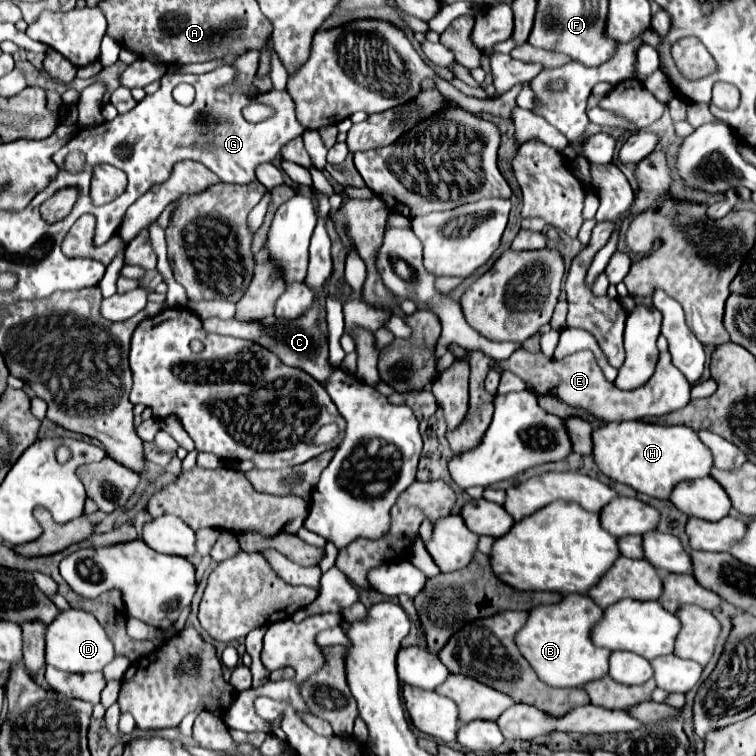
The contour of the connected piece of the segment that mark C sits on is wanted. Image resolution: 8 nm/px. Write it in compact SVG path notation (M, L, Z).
M317 304L313 306L313 310L309 310L305 316L297 318L297 320L279 320L275 316L267 318L267 326L265 320L259 322L237 322L237 320L221 320L221 318L207 318L203 320L203 328L207 332L217 332L217 334L229 334L229 336L239 336L245 340L251 340L255 344L261 344L263 348L269 348L273 354L277 354L281 358L281 362L285 362L287 366L295 366L305 370L307 374L311 374L317 382L325 382L329 372L331 372L331 364L329 364L329 346L325 336L319 332L317 328Z

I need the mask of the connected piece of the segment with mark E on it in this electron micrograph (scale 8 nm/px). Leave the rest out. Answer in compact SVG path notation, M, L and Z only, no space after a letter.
M517 348L507 360L497 362L497 368L509 370L509 372L521 376L521 380L525 380L525 384L527 384L527 392L533 392L535 396L553 394L559 400L565 400L565 404L569 404L573 408L581 408L601 422L641 420L645 416L669 414L673 410L687 406L689 390L691 390L691 384L673 366L667 348L659 354L655 374L643 386L639 386L635 390L627 390L627 392L619 390L613 382L609 382L603 376L597 360L593 360L593 354L589 350L575 352L573 356L567 356L565 360L553 360L553 358L543 356L543 352L533 354L525 348Z

